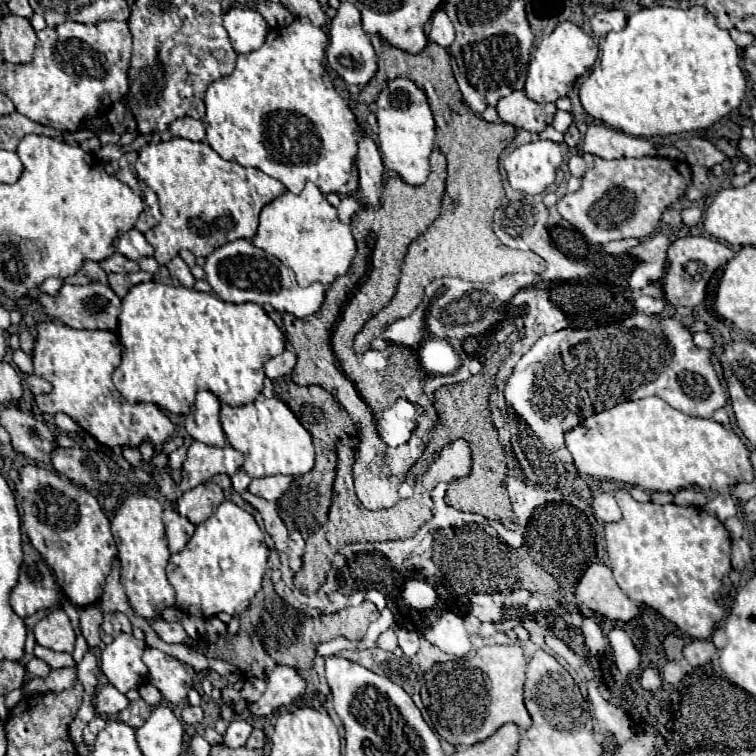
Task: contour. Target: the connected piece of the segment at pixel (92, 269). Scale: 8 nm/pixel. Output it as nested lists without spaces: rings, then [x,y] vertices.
[[[85,261],[83,267],[75,275],[65,279],[65,283],[71,283],[71,285],[87,285],[87,283],[93,283],[93,281],[107,283],[107,273],[95,261]]]

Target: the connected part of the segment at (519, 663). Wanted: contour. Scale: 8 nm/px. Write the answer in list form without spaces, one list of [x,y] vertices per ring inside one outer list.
[[[515,643],[483,647],[469,663],[463,663],[463,659],[455,659],[431,667],[425,673],[425,683],[431,695],[431,705],[427,711],[435,731],[451,745],[473,745],[491,737],[505,723],[515,723],[521,729],[529,729],[531,717],[523,703],[525,669],[527,661],[523,649]]]

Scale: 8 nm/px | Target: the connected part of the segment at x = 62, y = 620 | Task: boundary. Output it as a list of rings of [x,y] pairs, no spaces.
[[[55,609],[49,615],[45,615],[35,625],[33,635],[41,647],[47,647],[51,651],[73,653],[75,631],[73,631],[73,625],[63,609]]]

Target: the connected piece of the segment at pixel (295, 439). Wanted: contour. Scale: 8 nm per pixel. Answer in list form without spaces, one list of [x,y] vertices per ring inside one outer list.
[[[259,395],[253,403],[241,405],[241,407],[231,407],[223,403],[221,425],[231,447],[235,447],[245,455],[241,469],[253,479],[267,477],[267,475],[301,477],[313,469],[315,455],[313,455],[311,435],[297,421],[291,409],[277,397],[267,399]]]

